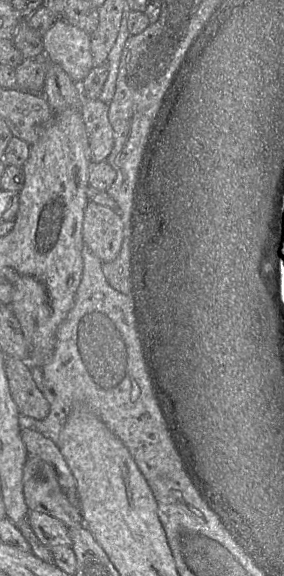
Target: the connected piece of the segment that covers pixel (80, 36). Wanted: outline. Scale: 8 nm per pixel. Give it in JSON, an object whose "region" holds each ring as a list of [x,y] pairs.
{"region":[[[59,18],[42,36],[44,53],[77,84],[94,68],[91,35]]]}

